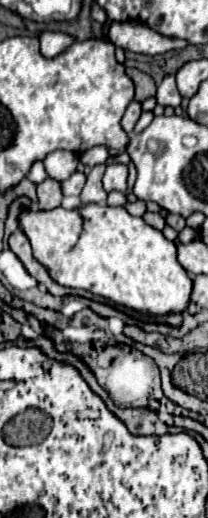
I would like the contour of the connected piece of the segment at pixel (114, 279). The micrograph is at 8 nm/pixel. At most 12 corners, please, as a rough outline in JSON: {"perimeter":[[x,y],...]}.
{"perimeter":[[124,207],[18,215],[50,277],[186,311],[176,245]]}

